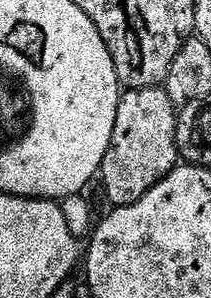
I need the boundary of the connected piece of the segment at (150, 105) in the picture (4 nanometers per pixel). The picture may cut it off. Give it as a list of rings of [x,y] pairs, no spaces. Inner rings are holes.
[[[157,86],[157,88],[129,88],[120,93],[117,101],[117,113],[115,114],[115,122],[113,123],[113,129],[109,135],[109,142],[103,149],[103,155],[99,161],[99,172],[101,168],[101,184],[105,187],[105,192],[111,199],[117,200],[113,202],[125,202],[130,198],[136,198],[141,195],[142,192],[153,187],[155,181],[170,167],[169,159],[172,158],[173,152],[175,153],[175,145],[177,142],[177,118],[179,112],[175,107],[173,100],[165,93],[164,87]]]

